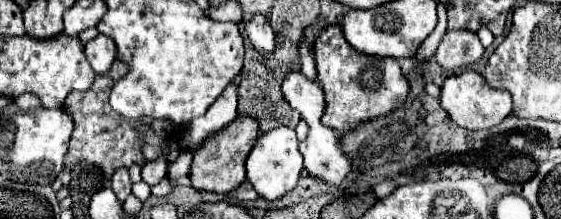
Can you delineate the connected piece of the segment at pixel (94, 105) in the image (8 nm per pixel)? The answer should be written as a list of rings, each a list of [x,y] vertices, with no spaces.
[[[110,74],[96,76],[94,84],[86,92],[70,92],[64,102],[64,110],[74,120],[74,134],[70,140],[70,150],[64,158],[64,168],[72,170],[76,164],[82,166],[96,166],[102,170],[102,176],[106,182],[110,182],[112,174],[118,168],[130,168],[132,164],[146,164],[146,158],[142,154],[144,138],[138,132],[140,126],[150,126],[152,118],[122,118],[118,112],[114,112],[108,104],[110,88],[114,86],[114,80]]]

